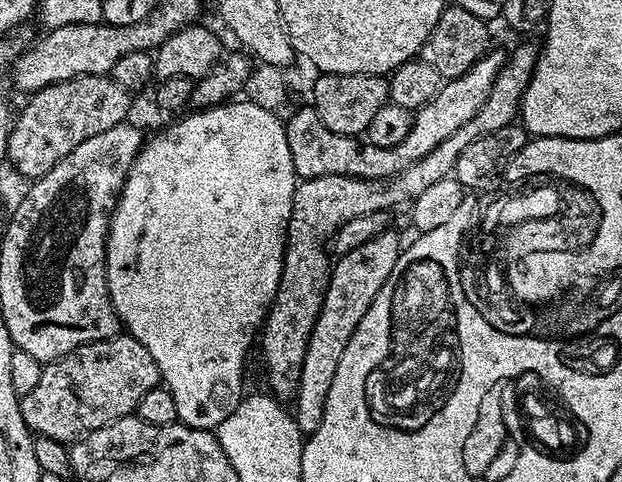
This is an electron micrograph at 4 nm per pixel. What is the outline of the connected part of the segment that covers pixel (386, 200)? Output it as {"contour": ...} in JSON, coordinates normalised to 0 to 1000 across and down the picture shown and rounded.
{"contour":[[[833,95],[815,116],[794,180],[788,185],[781,214],[775,214],[775,230],[768,230],[768,239],[762,239],[756,255],[730,272],[723,288],[704,297],[704,305],[698,305],[691,322],[669,334],[658,351],[650,351],[637,365],[616,376],[590,376],[580,367],[518,363],[497,367],[477,382],[466,429],[453,579],[447,587],[447,604],[441,612],[429,658],[424,660],[421,689],[415,699],[416,722],[418,716],[424,722],[424,774],[431,780],[432,799],[429,805],[445,832],[463,836],[476,820],[486,745],[492,737],[492,720],[498,712],[498,695],[505,687],[508,656],[514,651],[521,606],[527,593],[531,525],[524,510],[531,496],[553,463],[561,463],[563,454],[609,434],[629,436],[633,425],[643,425],[648,417],[650,423],[661,421],[672,405],[678,405],[678,396],[685,396],[685,388],[704,380],[704,371],[722,365],[732,353],[736,322],[743,322],[743,311],[757,293],[768,288],[777,276],[801,272],[825,257],[836,232],[836,210],[862,143],[863,116],[863,95]]]}

